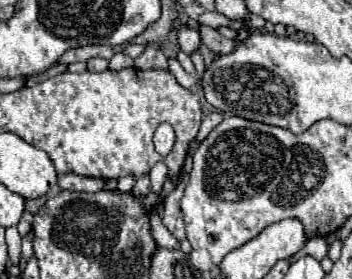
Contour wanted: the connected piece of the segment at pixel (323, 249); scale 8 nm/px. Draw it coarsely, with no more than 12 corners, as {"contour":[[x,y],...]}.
{"contour":[[324,237],[311,238],[302,250],[290,258],[294,263],[310,255],[321,261],[328,254]]}

